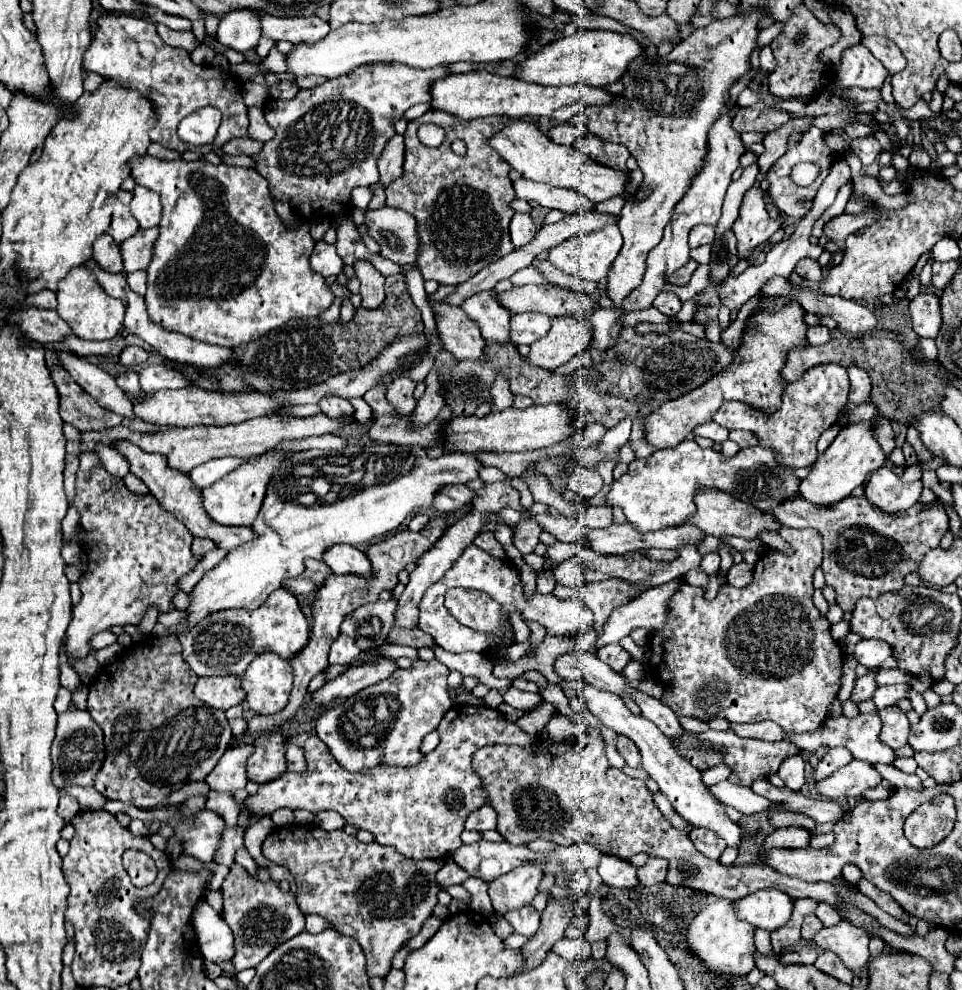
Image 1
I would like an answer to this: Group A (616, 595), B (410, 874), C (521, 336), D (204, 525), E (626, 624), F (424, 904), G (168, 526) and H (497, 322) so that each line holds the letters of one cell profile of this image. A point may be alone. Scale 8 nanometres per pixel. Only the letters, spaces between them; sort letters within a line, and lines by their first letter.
A
B F
C
D
E
G
H

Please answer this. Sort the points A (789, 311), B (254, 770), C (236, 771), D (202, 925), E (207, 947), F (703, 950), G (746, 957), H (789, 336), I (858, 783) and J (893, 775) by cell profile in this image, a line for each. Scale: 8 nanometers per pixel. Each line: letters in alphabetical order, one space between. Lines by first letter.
A H
B
C
D E
F G
I
J

